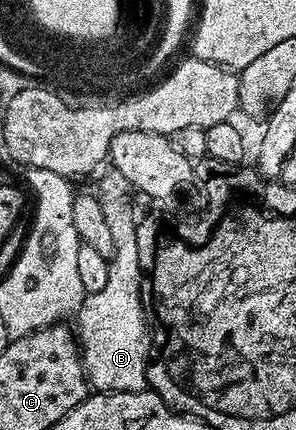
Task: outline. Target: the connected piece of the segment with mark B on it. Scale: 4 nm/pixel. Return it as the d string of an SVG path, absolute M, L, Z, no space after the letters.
M111 169L101 180L98 197L106 223L112 233L113 254L109 258L109 281L105 287L96 292L85 293L82 306L76 313L76 337L84 362L85 376L89 385L99 392L141 392L147 387L148 358L151 348L151 331L145 316L143 306L144 279L141 274L141 264L138 258L137 228L138 216L134 210L134 190L117 170Z

